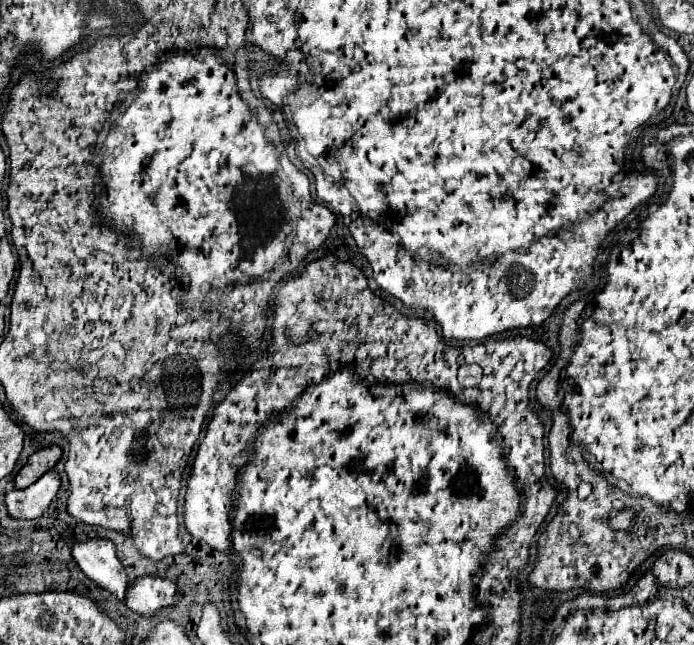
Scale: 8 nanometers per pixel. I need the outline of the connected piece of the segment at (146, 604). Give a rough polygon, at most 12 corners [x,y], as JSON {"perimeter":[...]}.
{"perimeter":[[141,577],[131,583],[125,605],[153,617],[177,603],[177,585]]}

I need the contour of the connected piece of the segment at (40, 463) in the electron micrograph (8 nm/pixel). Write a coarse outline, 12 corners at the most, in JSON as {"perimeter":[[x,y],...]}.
{"perimeter":[[61,447],[35,451],[15,477],[25,489],[61,459]]}

